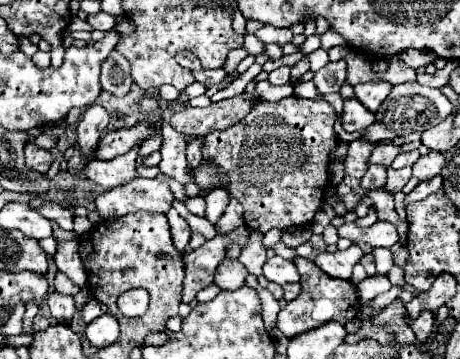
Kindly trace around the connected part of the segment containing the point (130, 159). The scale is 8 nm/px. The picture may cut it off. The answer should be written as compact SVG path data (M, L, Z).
M135 145L131 149L131 153L125 153L113 161L101 161L101 159L91 159L87 163L83 163L75 175L81 175L81 177L87 177L107 189L115 187L115 185L121 185L121 183L127 183L131 179L135 179L135 159L137 159L137 153L139 153L139 147L141 145Z

